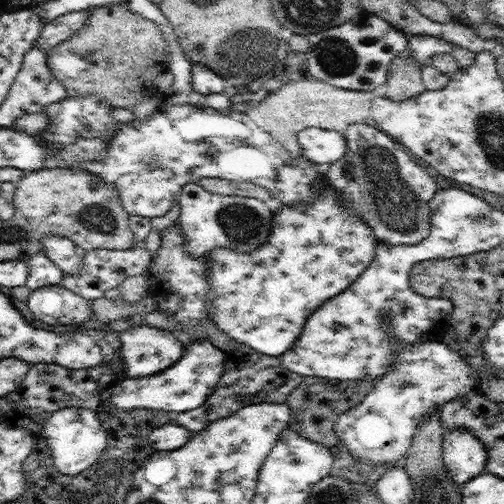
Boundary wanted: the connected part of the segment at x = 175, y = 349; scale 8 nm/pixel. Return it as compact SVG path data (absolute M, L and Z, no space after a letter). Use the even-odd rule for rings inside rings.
M142 323L120 330L123 365L128 378L142 378L162 372L176 364L186 345L178 342L173 332L158 330Z

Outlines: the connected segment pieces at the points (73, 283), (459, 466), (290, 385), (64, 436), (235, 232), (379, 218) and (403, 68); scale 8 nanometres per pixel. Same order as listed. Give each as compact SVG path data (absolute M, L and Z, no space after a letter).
M130 215L129 227L134 233L133 245L124 250L96 249L87 251L81 264L82 270L74 273L74 276L64 276L60 285L76 292L76 294L84 297L86 301L92 301L103 298L104 293L108 290L119 288L119 285L128 276L144 275L148 271L148 267L151 266L151 255L146 249L145 243L150 228L152 228L150 219L147 216Z
M451 428L445 431L443 440L443 461L458 487L486 474L488 453L477 436L465 428Z
M238 343L236 350L225 351L227 359L225 370L214 392L199 408L180 412L173 416L177 424L193 433L204 430L210 423L223 419L241 410L245 405L255 403L284 404L288 394L304 380L302 376L290 372L275 356L265 355L248 345Z
M67 407L56 410L44 423L40 435L45 438L49 450L54 458L54 466L68 476L76 476L90 468L106 448L108 433L102 427L102 417L99 411L94 412L88 408Z
M199 182L182 187L179 206L177 224L185 238L183 249L191 256L203 256L220 247L250 252L267 241L274 216L262 199L208 192Z
M354 123L345 132L346 152L324 174L341 196L343 207L352 209L374 231L379 244L418 244L429 235L430 200L439 180L417 164L410 151L377 126Z
M406 47L390 65L385 96L393 101L403 101L424 92L421 68Z

